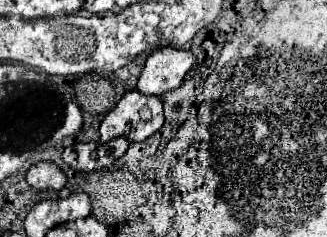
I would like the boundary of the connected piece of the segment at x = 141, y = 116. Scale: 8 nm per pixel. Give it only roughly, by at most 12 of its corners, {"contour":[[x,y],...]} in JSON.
{"contour":[[128,91],[100,123],[100,141],[134,143],[164,123],[162,99]]}

